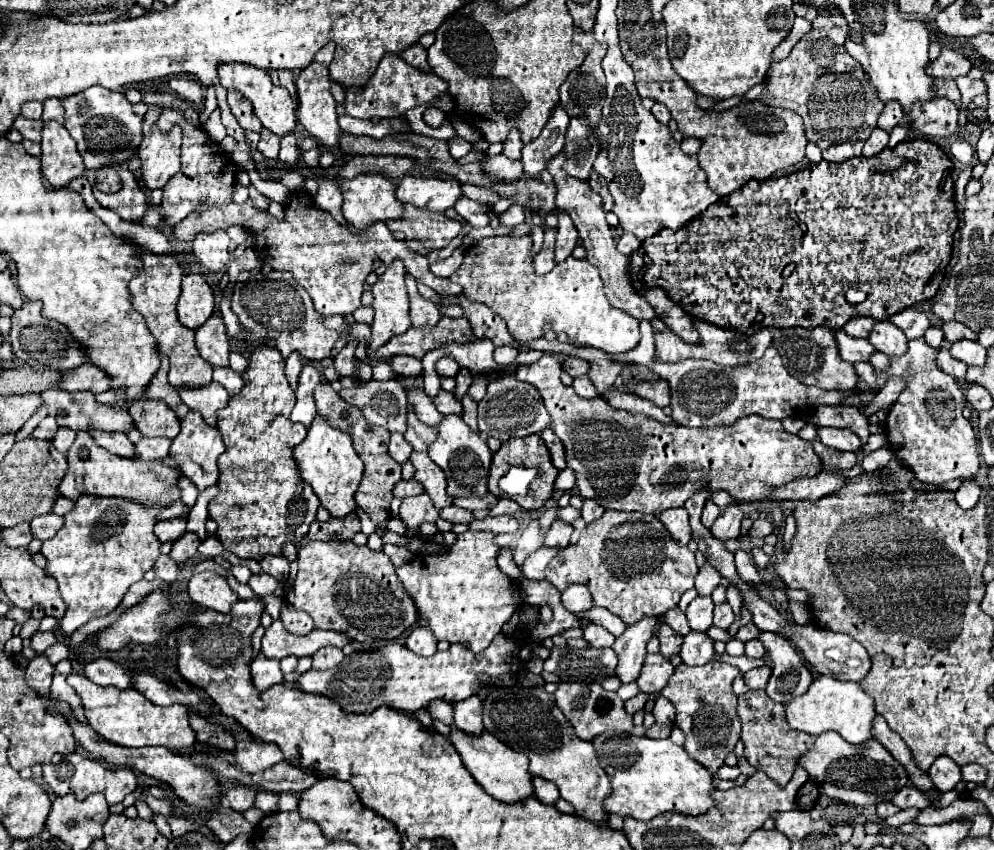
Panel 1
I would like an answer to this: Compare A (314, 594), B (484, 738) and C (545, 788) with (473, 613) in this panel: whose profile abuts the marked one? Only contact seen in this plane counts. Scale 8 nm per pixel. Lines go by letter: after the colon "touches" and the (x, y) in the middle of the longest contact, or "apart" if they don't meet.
A: touches (408, 595)
B: apart
C: apart

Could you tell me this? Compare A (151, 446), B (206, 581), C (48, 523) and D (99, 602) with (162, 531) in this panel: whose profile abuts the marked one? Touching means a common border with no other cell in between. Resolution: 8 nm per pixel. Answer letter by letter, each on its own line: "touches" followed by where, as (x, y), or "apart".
A: apart
B: apart
C: apart
D: touches (155, 533)

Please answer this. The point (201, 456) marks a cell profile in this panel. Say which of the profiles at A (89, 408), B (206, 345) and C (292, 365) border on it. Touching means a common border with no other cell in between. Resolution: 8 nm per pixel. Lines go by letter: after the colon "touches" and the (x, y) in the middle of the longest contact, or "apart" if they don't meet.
A: apart
B: apart
C: apart

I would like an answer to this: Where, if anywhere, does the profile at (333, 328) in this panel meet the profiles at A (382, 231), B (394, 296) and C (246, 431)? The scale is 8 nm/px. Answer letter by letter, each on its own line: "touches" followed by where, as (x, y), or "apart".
A: touches (307, 294)
B: touches (369, 334)
C: touches (280, 352)

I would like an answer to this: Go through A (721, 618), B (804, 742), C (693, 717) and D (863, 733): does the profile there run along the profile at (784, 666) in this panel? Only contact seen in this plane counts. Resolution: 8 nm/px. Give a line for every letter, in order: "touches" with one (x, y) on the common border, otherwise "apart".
A: apart
B: touches (772, 698)
C: apart
D: touches (800, 694)

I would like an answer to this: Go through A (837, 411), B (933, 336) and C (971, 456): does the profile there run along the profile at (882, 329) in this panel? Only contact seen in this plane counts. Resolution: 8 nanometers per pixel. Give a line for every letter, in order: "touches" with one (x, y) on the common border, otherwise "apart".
A: apart
B: apart
C: touches (903, 353)

